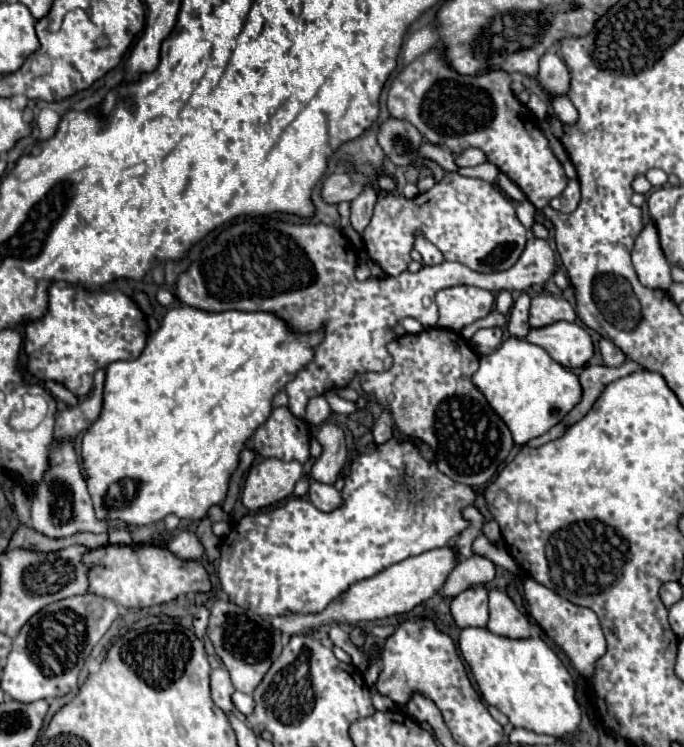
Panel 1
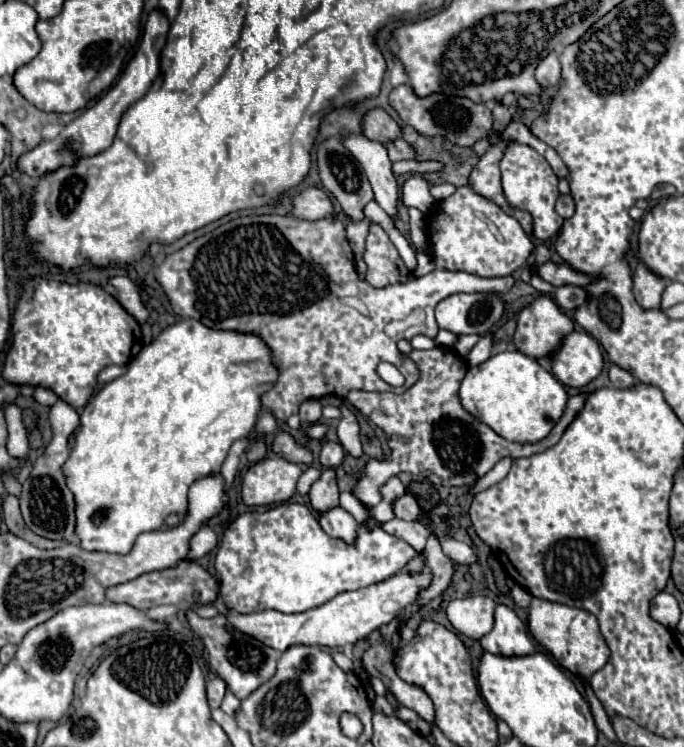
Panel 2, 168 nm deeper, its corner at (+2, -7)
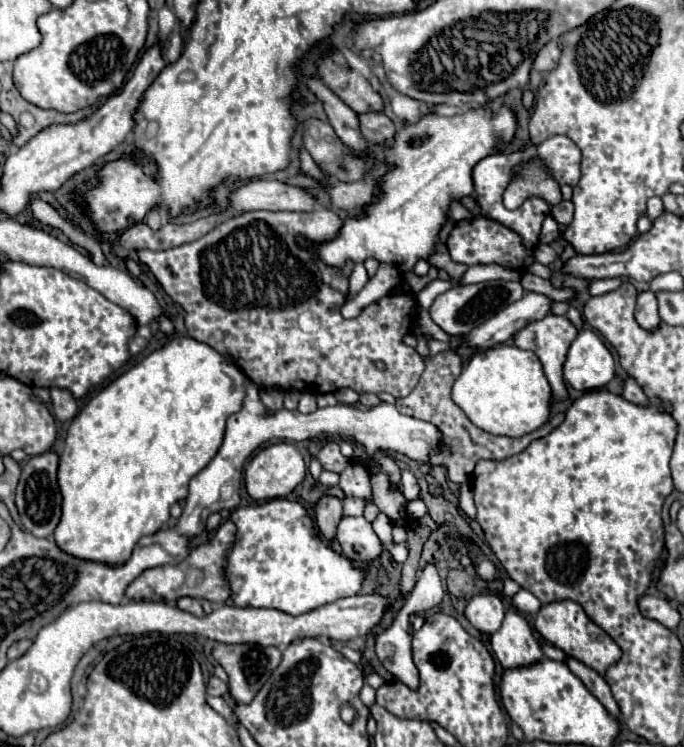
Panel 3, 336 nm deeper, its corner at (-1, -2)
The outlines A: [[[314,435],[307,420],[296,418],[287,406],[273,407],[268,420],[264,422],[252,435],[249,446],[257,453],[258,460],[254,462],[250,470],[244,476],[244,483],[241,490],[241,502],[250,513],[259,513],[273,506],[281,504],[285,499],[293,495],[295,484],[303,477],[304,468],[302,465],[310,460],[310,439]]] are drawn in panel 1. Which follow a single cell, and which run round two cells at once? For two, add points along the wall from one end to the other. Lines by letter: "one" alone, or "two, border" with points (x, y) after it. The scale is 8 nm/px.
A: two, border (258, 460), (266, 457), (277, 457), (285, 461), (299, 461), (303, 464)

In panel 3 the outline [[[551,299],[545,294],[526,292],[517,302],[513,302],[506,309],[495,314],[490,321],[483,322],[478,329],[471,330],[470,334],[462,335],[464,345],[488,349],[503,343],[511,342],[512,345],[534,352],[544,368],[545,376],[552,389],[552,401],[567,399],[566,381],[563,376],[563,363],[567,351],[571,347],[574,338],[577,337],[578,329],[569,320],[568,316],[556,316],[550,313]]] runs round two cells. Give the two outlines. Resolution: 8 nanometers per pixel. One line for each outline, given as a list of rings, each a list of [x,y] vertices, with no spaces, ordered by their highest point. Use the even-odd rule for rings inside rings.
[[[526,292],[517,302],[495,314],[490,321],[483,322],[470,334],[462,335],[464,345],[488,349],[503,343],[511,342],[517,331],[533,320],[544,318],[550,313],[551,299],[545,294]]]
[[[547,314],[544,318],[530,321],[528,324],[517,331],[511,339],[511,344],[534,352],[539,358],[541,365],[544,368],[545,376],[552,389],[552,401],[562,401],[567,399],[568,392],[566,390],[566,381],[563,376],[563,363],[565,362],[567,351],[571,347],[574,338],[577,337],[578,329],[569,320],[568,316],[556,316],[556,314]]]

